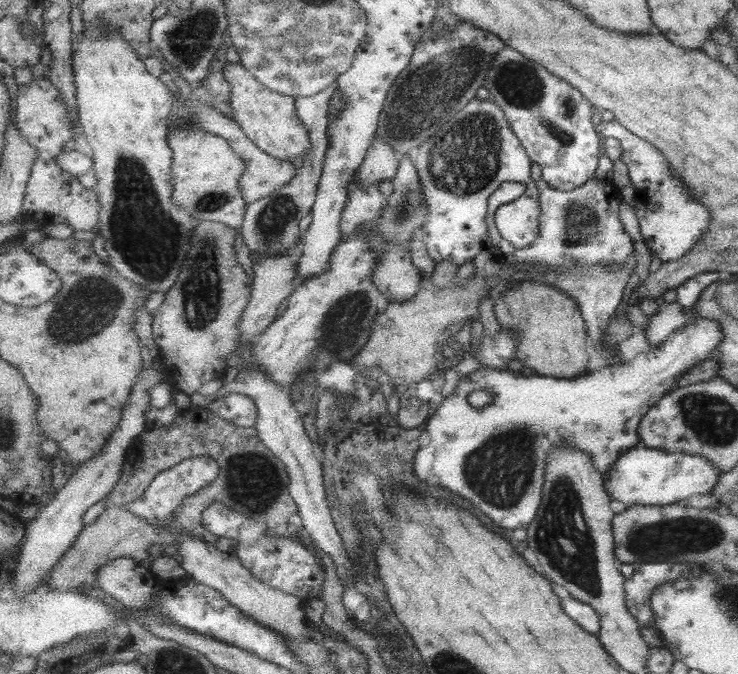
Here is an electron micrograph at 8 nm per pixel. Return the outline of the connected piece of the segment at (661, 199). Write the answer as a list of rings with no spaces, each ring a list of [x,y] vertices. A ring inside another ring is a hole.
[[[617,119],[597,121],[596,128],[603,137],[616,138],[622,148],[621,160],[628,168],[629,178],[636,188],[636,215],[641,232],[648,246],[660,260],[679,259],[684,253],[690,253],[692,246],[711,223],[708,210],[688,192],[685,183],[671,174],[669,159],[651,142],[637,136]],[[691,196],[691,198],[689,198]]]

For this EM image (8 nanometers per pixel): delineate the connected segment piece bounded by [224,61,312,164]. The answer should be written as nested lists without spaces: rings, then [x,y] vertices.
[[[226,63],[225,80],[232,87],[233,118],[242,126],[246,135],[265,152],[281,160],[300,164],[312,149],[308,128],[298,115],[296,97],[284,95],[263,85],[241,63]]]

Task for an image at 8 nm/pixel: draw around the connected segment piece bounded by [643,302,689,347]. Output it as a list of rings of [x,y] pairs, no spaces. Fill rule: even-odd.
[[[671,302],[669,308],[661,308],[649,322],[649,328],[646,328],[647,332],[644,331],[646,338],[649,338],[648,343],[652,346],[659,346],[667,340],[667,336],[671,332],[681,328],[683,324],[689,322],[689,316],[685,316],[681,312],[681,308]]]

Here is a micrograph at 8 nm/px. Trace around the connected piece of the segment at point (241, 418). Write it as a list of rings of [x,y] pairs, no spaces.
[[[230,392],[206,405],[214,415],[232,421],[242,428],[253,428],[259,422],[256,402],[246,394]]]

